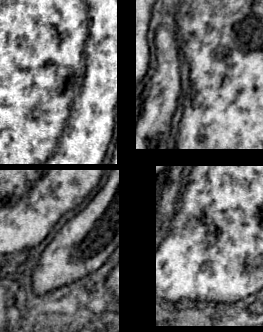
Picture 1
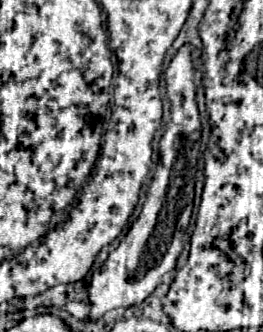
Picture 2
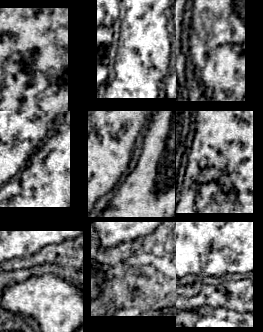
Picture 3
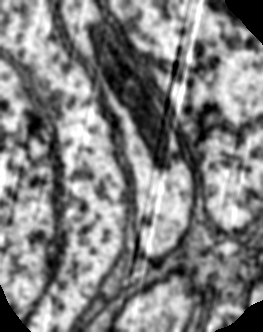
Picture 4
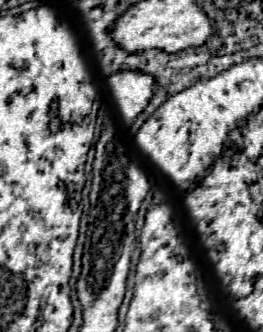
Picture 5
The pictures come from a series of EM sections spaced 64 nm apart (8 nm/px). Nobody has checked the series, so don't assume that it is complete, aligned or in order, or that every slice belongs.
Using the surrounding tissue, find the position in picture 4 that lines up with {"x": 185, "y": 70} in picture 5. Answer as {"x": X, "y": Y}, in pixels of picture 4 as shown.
{"x": 127, "y": 271}

